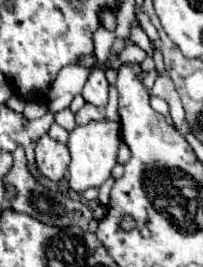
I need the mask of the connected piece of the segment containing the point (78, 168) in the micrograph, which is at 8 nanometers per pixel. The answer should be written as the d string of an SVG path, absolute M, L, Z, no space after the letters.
M89 122L85 126L77 126L69 134L67 148L71 152L69 164L69 188L77 194L83 194L87 188L99 188L109 176L113 166L117 164L117 150L121 144L121 126L117 122Z

